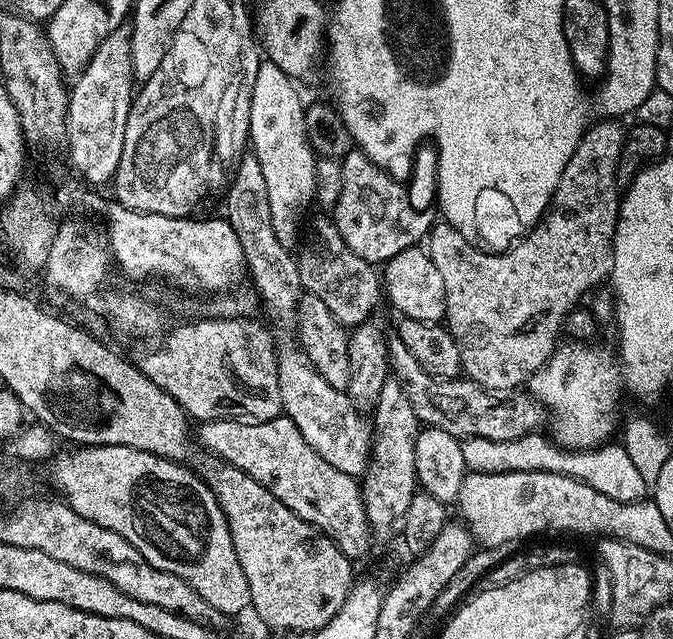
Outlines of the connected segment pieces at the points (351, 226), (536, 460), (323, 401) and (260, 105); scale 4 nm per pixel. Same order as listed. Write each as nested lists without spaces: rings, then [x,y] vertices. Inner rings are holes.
[[[359,150],[346,154],[342,163],[344,186],[330,215],[338,226],[338,234],[342,234],[342,242],[346,242],[358,258],[366,258],[366,262],[380,266],[394,258],[394,254],[417,247],[427,237],[434,217],[428,212],[419,212],[412,205],[401,181],[394,179]]]
[[[533,434],[510,442],[470,438],[462,443],[462,458],[468,472],[549,472],[566,474],[586,482],[615,501],[638,501],[647,497],[648,485],[622,444],[609,442],[593,449],[561,448],[547,435]]]
[[[299,339],[276,340],[276,361],[278,362],[278,388],[282,393],[283,415],[298,426],[302,438],[342,474],[363,477],[370,465],[374,428],[363,411],[354,406],[351,396],[342,388],[330,386],[322,374],[310,362]]]
[[[269,60],[261,61],[251,94],[249,143],[265,175],[270,201],[271,226],[278,242],[293,249],[300,240],[308,206],[316,197],[318,158],[309,146],[305,101],[295,81]]]

